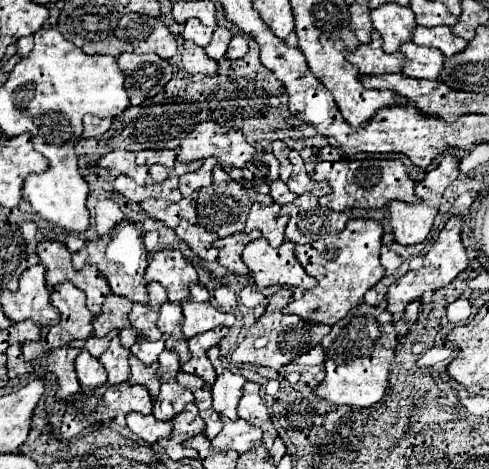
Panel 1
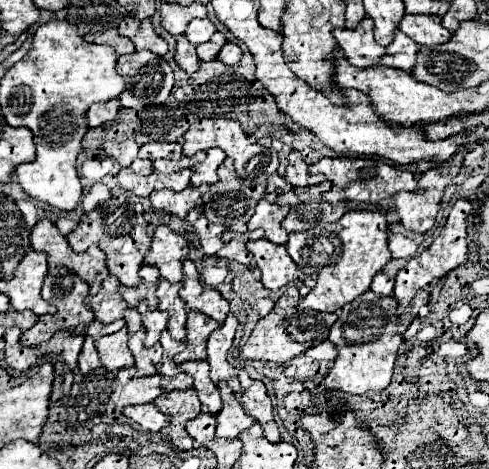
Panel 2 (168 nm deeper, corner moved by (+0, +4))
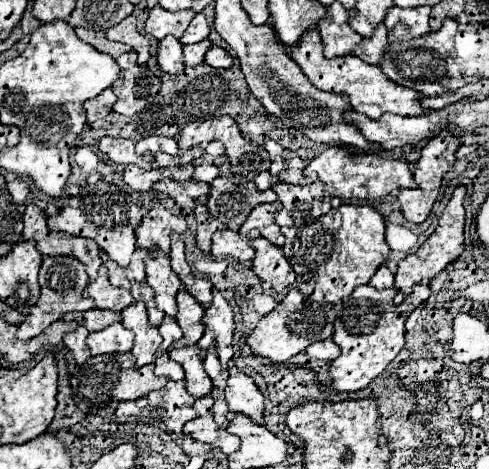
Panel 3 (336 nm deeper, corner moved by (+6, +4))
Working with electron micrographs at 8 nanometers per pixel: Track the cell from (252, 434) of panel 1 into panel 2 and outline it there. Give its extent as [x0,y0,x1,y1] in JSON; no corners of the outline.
[216,383,256,439]

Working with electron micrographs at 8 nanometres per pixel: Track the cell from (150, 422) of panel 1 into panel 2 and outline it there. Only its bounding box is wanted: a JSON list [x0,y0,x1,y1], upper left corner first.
[122,403,170,431]

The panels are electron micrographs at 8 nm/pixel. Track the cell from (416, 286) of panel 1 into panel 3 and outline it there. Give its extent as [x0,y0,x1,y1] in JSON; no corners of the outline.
[394,185,466,303]

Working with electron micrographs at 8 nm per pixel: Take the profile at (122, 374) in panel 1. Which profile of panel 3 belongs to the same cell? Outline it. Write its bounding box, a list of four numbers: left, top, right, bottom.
[88,323,134,355]

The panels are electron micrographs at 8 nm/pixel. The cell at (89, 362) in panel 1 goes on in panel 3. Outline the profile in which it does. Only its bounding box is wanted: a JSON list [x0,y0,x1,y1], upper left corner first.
[64,325,90,365]

